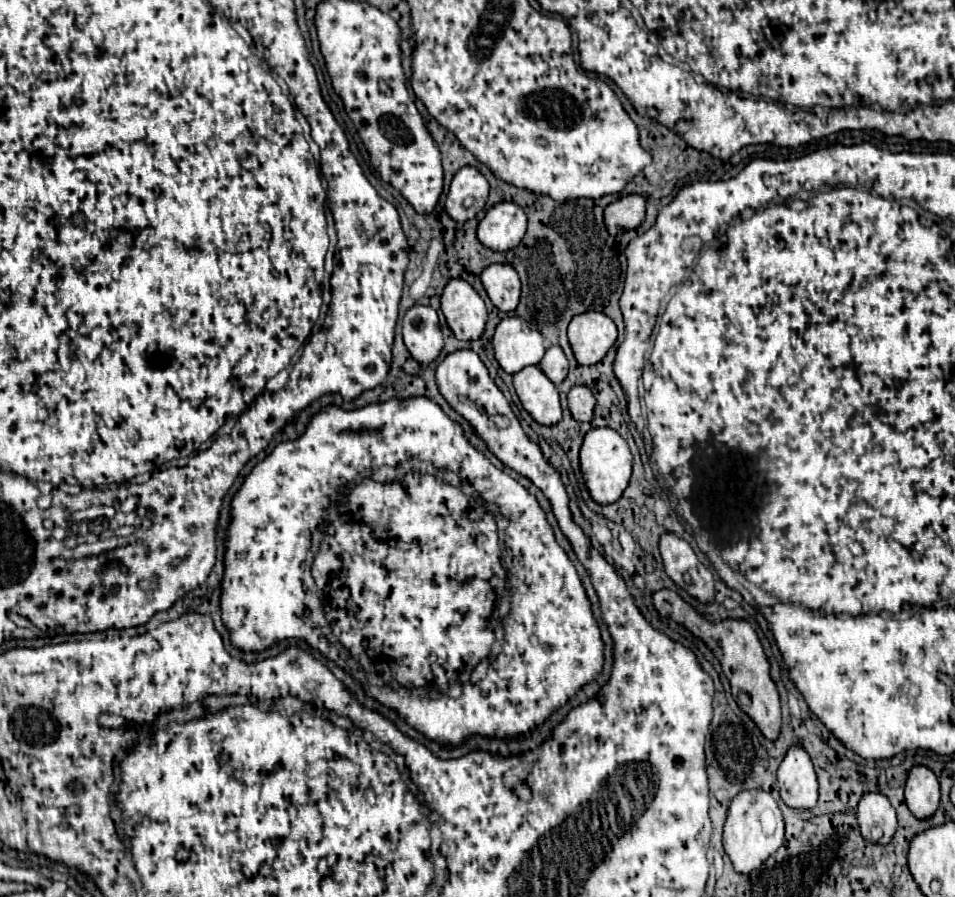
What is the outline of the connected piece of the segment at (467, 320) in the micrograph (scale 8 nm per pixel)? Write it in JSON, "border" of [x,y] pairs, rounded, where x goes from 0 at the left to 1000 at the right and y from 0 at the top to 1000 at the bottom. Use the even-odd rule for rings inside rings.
{"border":[[[471,311],[463,327],[463,349],[480,378],[501,378],[507,369],[511,347],[498,322],[484,311]]]}

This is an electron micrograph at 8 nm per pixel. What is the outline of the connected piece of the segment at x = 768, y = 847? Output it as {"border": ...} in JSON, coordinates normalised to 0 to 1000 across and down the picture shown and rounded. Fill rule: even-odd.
{"border":[[[779,880],[775,882],[762,902],[762,913],[758,920],[758,946],[766,958],[766,964],[775,973],[785,973],[794,969],[821,938],[821,913],[815,902],[813,891],[800,880]]]}

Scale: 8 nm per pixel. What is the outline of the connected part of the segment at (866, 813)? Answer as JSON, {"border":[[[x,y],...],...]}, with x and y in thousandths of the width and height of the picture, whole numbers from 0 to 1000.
{"border":[[[907,884],[903,886],[898,900],[896,900],[896,911],[901,918],[901,926],[903,933],[911,938],[911,924],[915,918],[919,918],[926,924],[926,933],[919,938],[924,942],[928,942],[936,926],[938,926],[938,904],[932,897],[930,889],[924,884]]]}

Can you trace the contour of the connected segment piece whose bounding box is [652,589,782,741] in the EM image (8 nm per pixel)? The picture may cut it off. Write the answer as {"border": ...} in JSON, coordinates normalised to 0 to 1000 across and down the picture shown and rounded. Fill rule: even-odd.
{"border":[[[691,657],[685,661],[685,677],[689,679],[691,686],[697,686],[702,690],[706,690],[708,695],[716,697],[720,703],[725,703],[729,710],[733,710],[750,730],[750,735],[756,741],[758,753],[762,755],[764,764],[766,764],[766,775],[771,777],[775,770],[781,770],[787,779],[785,788],[781,790],[781,795],[790,802],[790,806],[796,810],[796,815],[800,817],[802,824],[810,826],[817,817],[817,804],[819,804],[819,793],[817,793],[817,775],[813,768],[810,757],[806,755],[806,739],[802,735],[798,715],[792,706],[792,701],[777,690],[758,690],[754,695],[746,695],[741,692],[737,686],[733,686],[725,674],[720,674],[710,661],[699,659],[699,657]]]}

